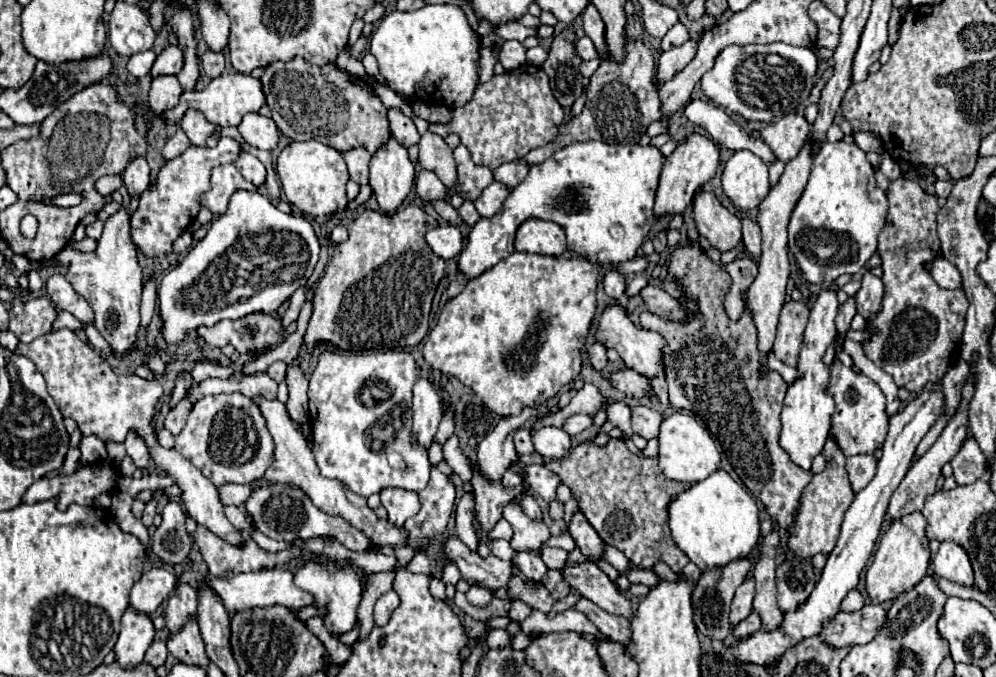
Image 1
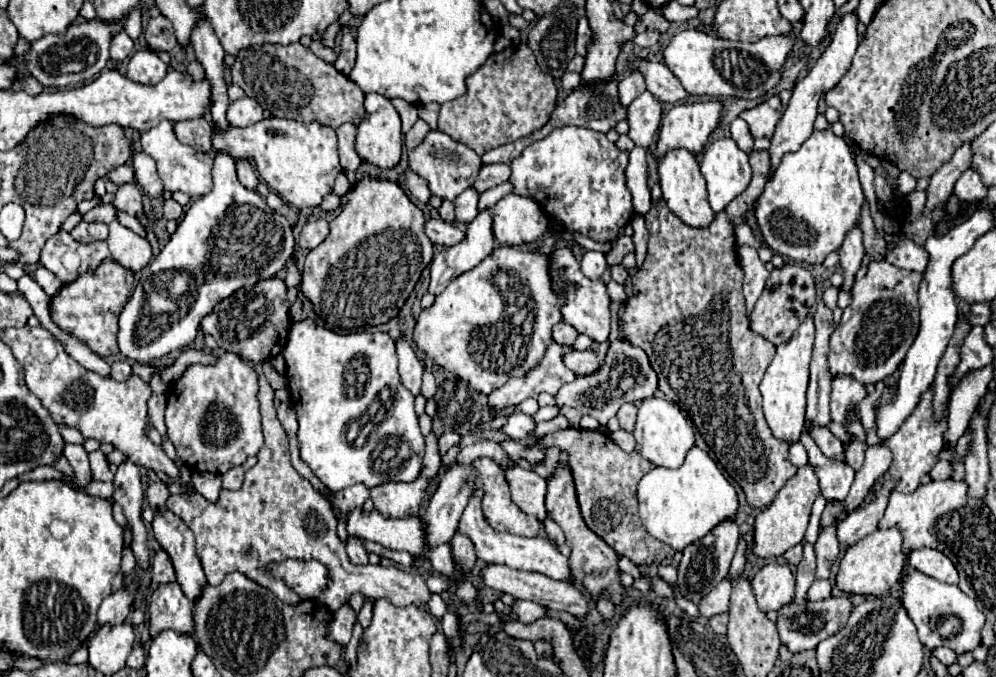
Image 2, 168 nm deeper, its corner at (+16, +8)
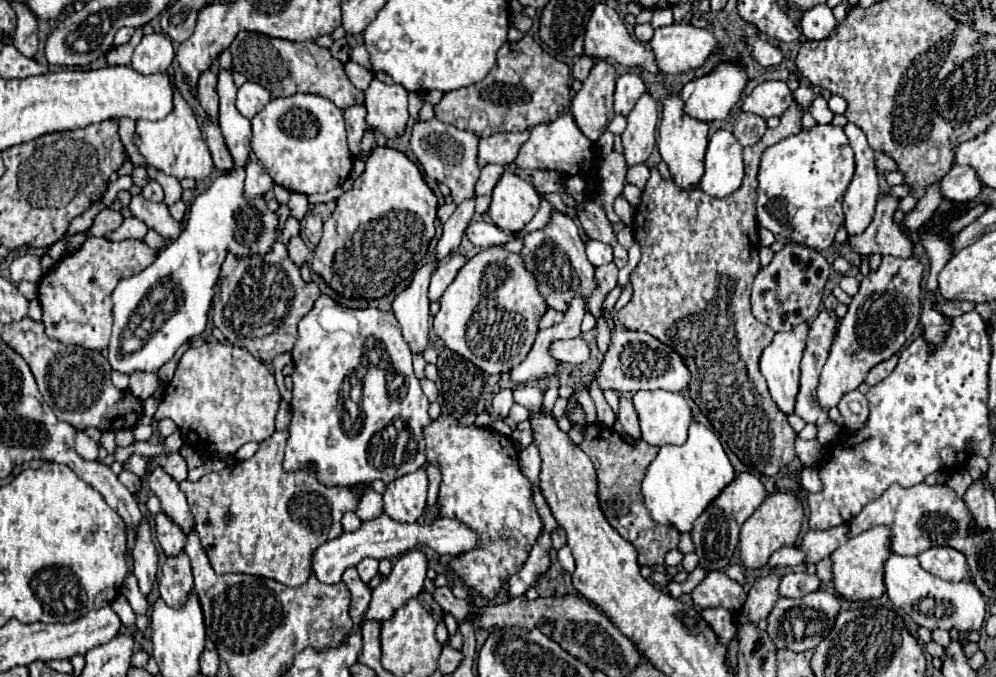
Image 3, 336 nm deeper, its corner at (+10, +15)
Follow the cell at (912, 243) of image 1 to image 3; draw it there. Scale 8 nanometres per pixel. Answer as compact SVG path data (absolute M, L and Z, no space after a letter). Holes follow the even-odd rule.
M882 257L878 271L870 271L862 279L860 291L852 297L848 313L840 321L830 357L820 375L816 399L822 411L836 407L844 393L858 389L874 365L890 359L910 341L920 319L922 269L924 267L918 259Z

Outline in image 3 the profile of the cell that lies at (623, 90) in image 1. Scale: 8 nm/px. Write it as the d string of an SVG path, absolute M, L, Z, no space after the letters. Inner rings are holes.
M528 131L522 133L496 133L486 139L480 139L478 145L478 165L484 167L488 163L496 165L512 165L520 145L530 137Z

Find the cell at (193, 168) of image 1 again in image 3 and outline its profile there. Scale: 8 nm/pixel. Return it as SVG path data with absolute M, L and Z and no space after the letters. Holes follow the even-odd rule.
M294 93L290 97L272 99L252 119L252 151L278 185L304 195L326 193L342 185L346 177L350 177L354 163L346 143L342 109L330 99L314 93Z

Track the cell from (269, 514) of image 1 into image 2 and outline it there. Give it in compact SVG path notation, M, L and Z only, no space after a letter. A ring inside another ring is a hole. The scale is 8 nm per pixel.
M348 538L346 552L354 564L368 564L368 554L366 554L366 548L360 538Z

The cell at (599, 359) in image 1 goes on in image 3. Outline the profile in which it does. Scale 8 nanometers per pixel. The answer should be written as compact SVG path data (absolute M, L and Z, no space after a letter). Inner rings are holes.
M546 309L546 313L540 317L538 327L540 327L540 329L546 329L546 327L550 327L550 325L556 325L558 321L562 321L562 313L558 313L558 311L554 311L554 309Z

